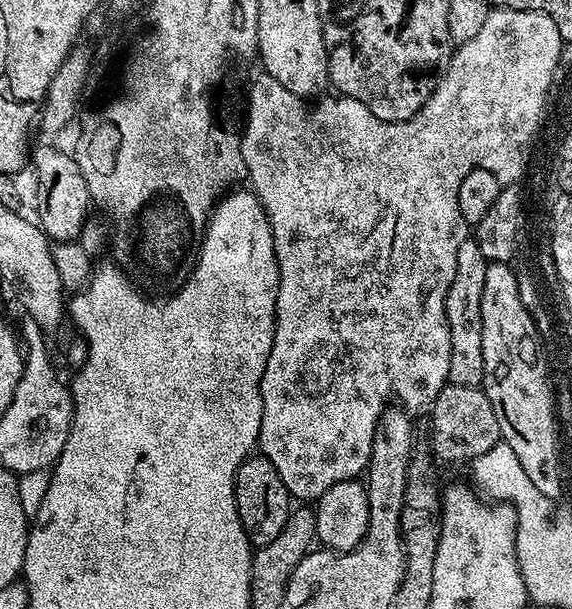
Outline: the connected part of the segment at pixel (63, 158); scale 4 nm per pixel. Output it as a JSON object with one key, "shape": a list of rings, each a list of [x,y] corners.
{"shape":[[[38,147],[32,151],[34,179],[38,182],[38,215],[40,224],[47,239],[57,242],[68,242],[79,238],[82,226],[86,223],[86,214],[90,211],[92,200],[90,190],[80,173],[80,165],[74,160],[69,150],[61,151],[58,147]]]}

